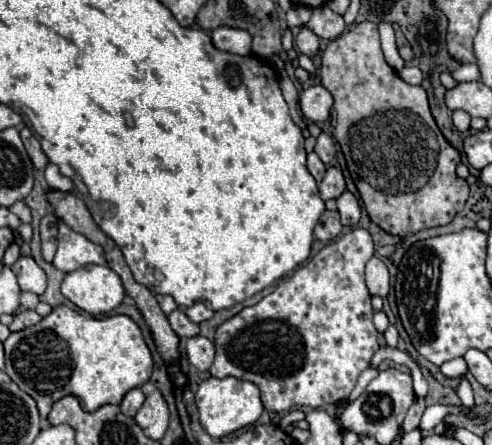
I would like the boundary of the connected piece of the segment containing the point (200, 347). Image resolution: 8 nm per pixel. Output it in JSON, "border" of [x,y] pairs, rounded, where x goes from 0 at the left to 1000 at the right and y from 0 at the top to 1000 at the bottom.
{"border":[[[415,755],[382,760],[378,800],[398,831],[423,836],[423,827],[431,822],[431,809],[435,809],[435,773]]]}

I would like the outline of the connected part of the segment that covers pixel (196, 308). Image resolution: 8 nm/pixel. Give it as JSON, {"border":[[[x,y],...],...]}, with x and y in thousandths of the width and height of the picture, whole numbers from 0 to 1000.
{"border":[[[398,679],[394,688],[378,692],[374,701],[378,701],[378,710],[382,710],[390,724],[398,724],[398,728],[407,728],[407,724],[415,724],[415,719],[427,719],[427,715],[435,710],[435,701],[431,701],[427,692],[419,692],[419,683],[411,683],[411,679]]]}

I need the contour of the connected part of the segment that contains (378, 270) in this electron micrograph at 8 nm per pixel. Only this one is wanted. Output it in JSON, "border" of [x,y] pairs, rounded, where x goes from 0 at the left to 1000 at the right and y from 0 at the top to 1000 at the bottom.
{"border":[[[752,580],[744,593],[744,643],[756,665],[780,670],[789,661],[793,634],[789,634],[789,602],[772,580]]]}

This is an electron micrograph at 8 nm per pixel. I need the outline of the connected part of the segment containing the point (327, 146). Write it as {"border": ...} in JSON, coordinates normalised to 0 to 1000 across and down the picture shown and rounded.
{"border":[[[654,297],[654,301],[642,310],[642,333],[638,333],[638,342],[650,351],[650,360],[654,360],[659,369],[667,369],[667,364],[679,355],[679,346],[683,346],[683,324],[679,324],[675,306],[663,301],[663,297]]]}

